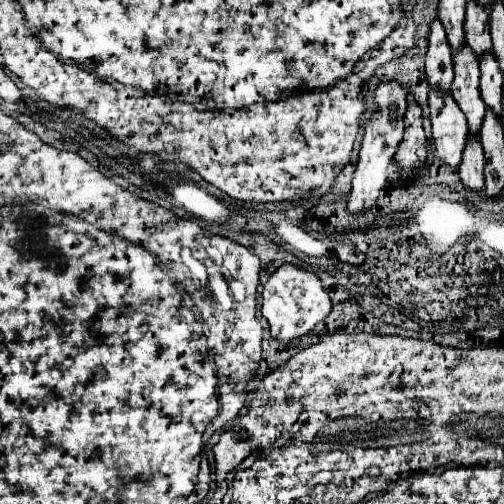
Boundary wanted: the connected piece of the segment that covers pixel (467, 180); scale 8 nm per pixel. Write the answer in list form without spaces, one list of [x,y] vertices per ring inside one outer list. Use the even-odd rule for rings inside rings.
[[[469,136],[467,146],[463,150],[463,160],[459,164],[459,176],[461,182],[471,190],[483,188],[483,148],[479,144],[477,136]]]

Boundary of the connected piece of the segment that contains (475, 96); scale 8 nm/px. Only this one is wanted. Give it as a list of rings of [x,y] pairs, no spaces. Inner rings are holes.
[[[467,44],[453,54],[455,78],[451,84],[451,94],[459,108],[465,112],[469,122],[469,134],[477,134],[485,114],[485,102],[479,94],[479,60]]]

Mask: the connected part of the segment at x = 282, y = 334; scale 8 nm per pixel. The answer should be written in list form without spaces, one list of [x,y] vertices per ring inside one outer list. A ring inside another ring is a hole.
[[[283,264],[279,266],[263,286],[263,306],[261,314],[267,318],[271,336],[283,342],[289,342],[293,338],[299,338],[307,332],[311,332],[321,320],[327,318],[331,312],[331,300],[327,290],[323,288],[319,276],[315,272],[303,270],[295,264]]]

